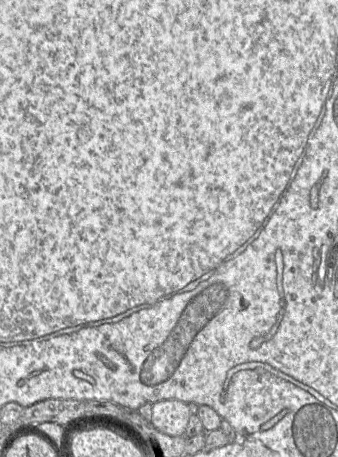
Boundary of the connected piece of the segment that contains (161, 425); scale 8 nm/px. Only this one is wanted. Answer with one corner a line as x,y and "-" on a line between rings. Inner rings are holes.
176,399
153,403
151,422
160,432
170,436
183,436
194,407

